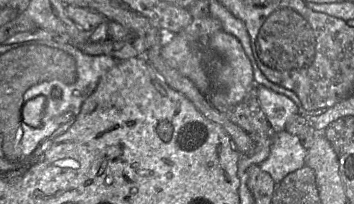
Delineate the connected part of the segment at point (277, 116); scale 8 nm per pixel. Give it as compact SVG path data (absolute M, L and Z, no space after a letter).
M262 85L257 86L257 98L273 133L285 130L287 122L298 113L291 99Z

